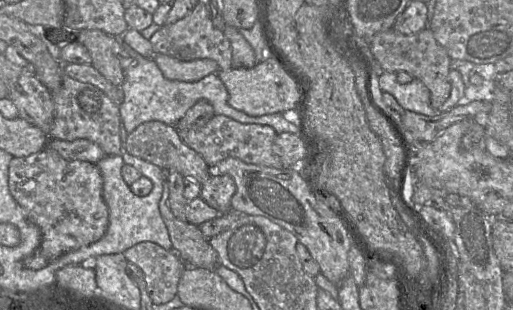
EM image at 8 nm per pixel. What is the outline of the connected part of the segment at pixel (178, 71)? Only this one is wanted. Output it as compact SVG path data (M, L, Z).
M155 54L153 60L166 79L196 82L212 73L218 73L218 63L212 59L180 61L165 54Z

